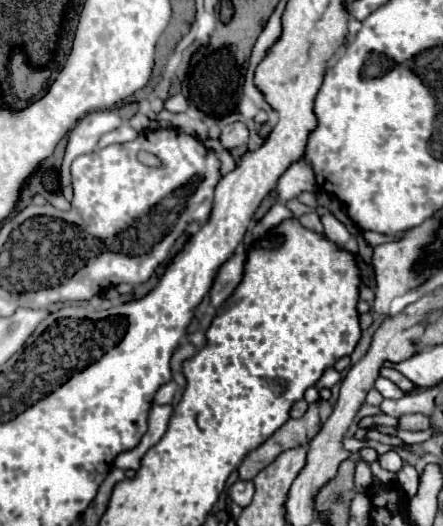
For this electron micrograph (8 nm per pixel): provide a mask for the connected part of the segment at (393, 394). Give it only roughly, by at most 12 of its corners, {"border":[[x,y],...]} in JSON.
{"border":[[379,377],[377,389],[387,399],[405,395],[393,381]]}

